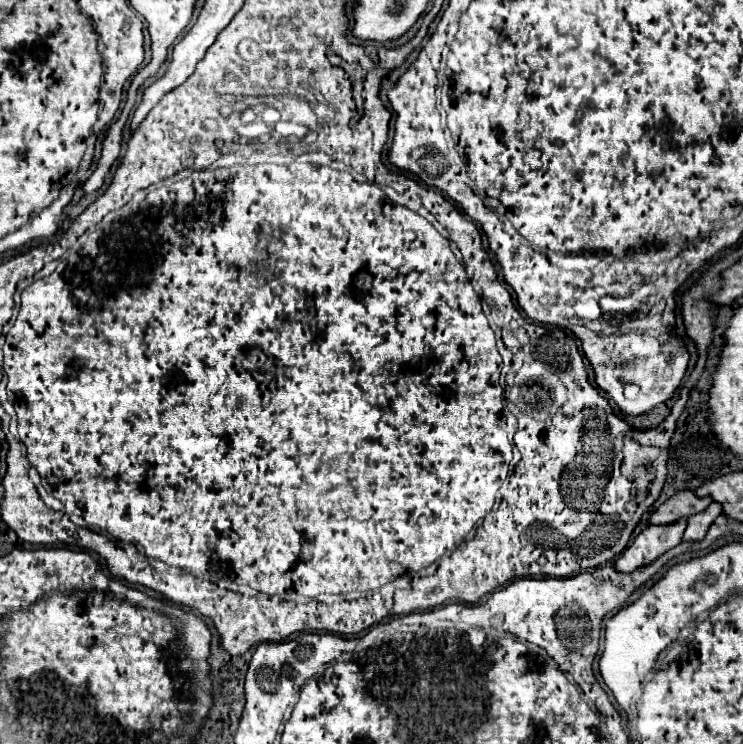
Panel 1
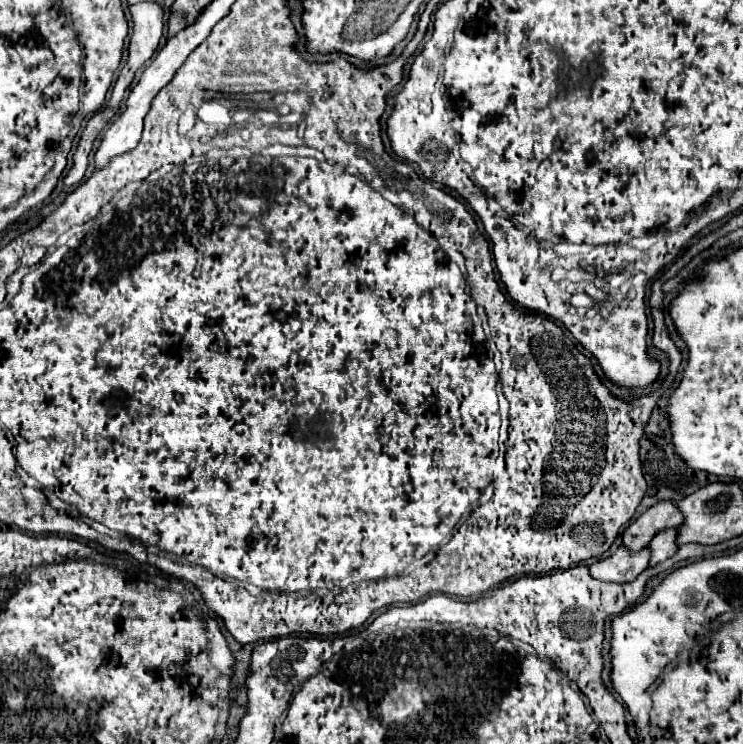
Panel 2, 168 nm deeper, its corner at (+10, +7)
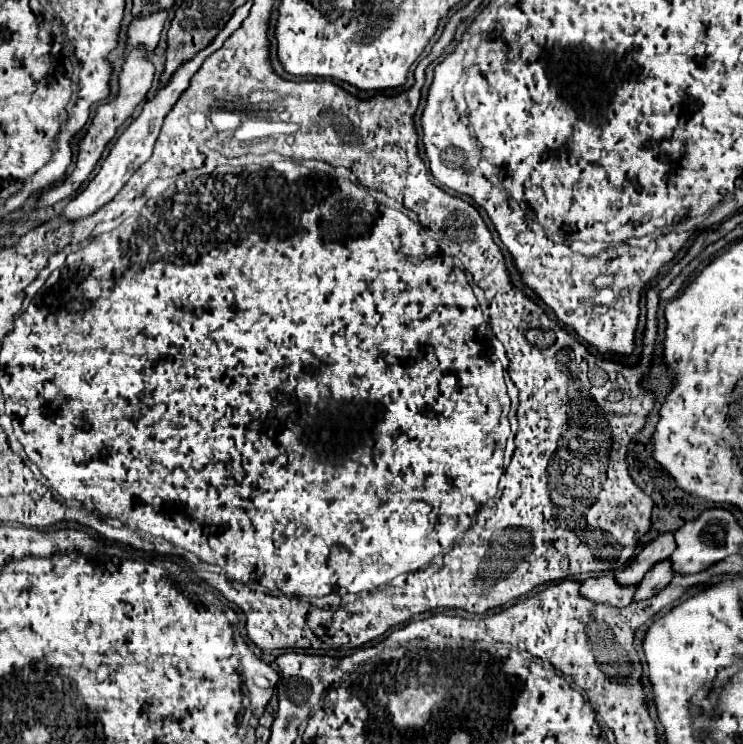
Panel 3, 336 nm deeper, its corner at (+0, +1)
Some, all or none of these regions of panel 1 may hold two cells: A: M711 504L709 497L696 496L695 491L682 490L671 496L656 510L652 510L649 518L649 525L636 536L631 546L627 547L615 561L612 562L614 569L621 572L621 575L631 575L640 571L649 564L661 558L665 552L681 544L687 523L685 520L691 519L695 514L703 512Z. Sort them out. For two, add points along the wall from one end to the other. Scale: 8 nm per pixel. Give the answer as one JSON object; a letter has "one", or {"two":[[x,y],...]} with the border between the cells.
{"A":{"two":[[684,521],[662,526],[649,525]]}}

